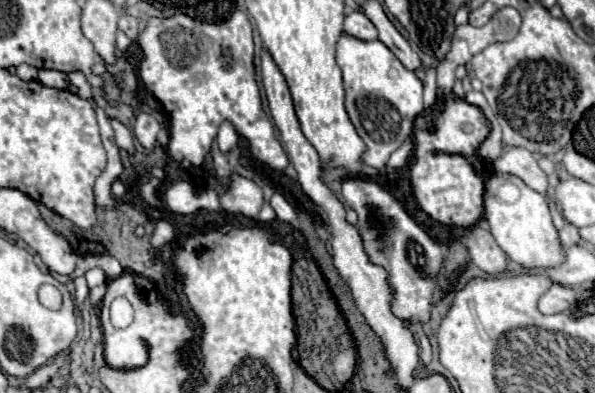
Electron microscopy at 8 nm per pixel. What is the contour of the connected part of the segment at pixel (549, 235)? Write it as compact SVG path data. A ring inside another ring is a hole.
M492 174L486 180L484 192L484 218L498 246L518 264L526 268L548 268L562 264L562 250L558 232L552 224L546 196L534 192L518 176Z

